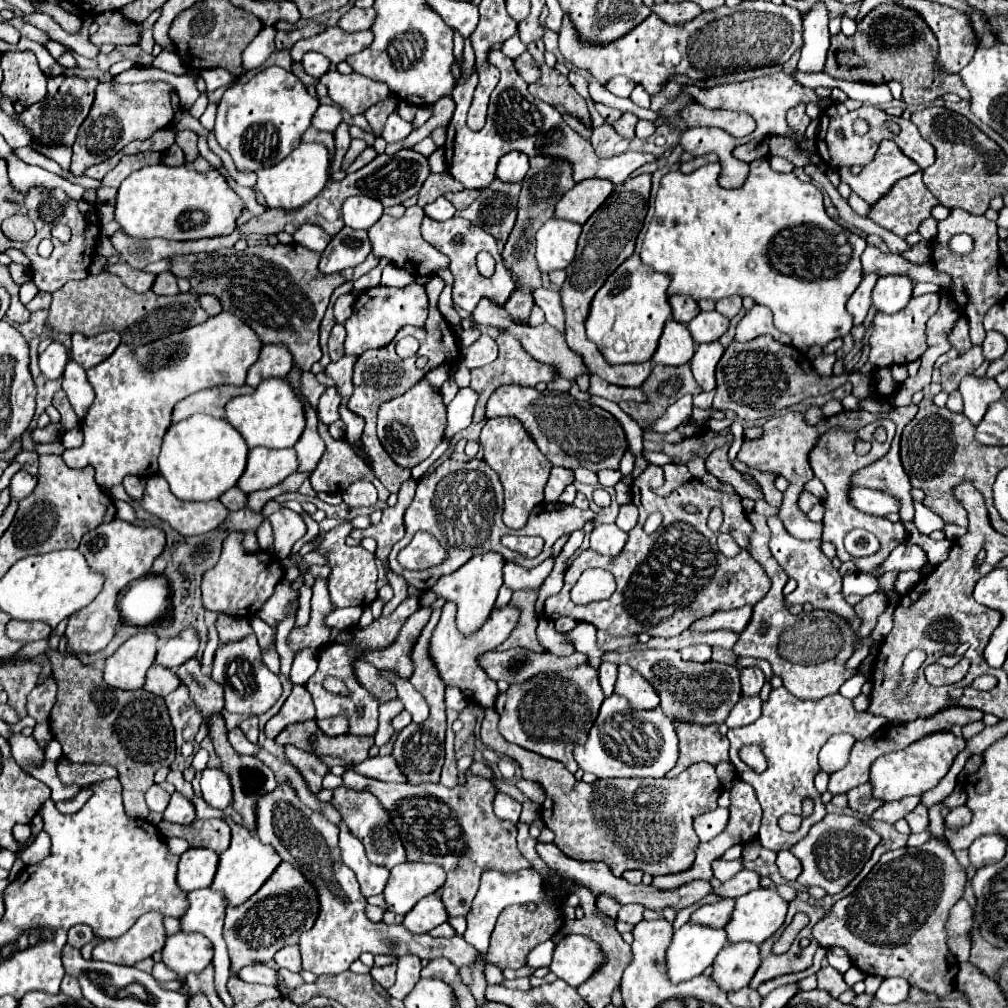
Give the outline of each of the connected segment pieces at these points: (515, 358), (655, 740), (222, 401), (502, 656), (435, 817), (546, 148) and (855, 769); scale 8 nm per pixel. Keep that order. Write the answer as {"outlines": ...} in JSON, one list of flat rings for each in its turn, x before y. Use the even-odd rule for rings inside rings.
{"outlines":[[[502,331,500,337,496,339,498,347,500,347,500,355,494,363,490,365,484,365,480,369,472,369,472,383,470,387,478,391,480,399,476,403,476,409,474,409,474,423,478,421,484,421,484,407,486,407,486,401,490,399,490,395,500,387,500,385,508,385,508,383,516,383,516,385,522,385,522,387,536,387,536,383,544,381,548,383,552,379,552,369,540,361,536,361,530,353,526,353,522,349,522,345,518,343,516,337,512,337,508,331]],[[616,693,604,699,600,715,588,733,588,741,574,749,580,769,596,777,656,777,662,779,678,761,678,737,672,721,660,707,652,711,634,711,628,701],[618,721,630,721,618,727]],[[224,385,224,387,212,387,212,389,204,389,198,391,194,395,188,395,186,399,178,401,172,413,172,425,194,415,194,413,208,413,212,417,224,417,224,405,238,397,244,395,248,389,248,385,244,387,234,387,234,385]],[[524,647,494,651,480,657,480,665,494,681,506,681,510,685,512,683,520,685,528,681,528,677,534,677,536,673,564,671,582,663,588,663,588,657,578,651,574,651,568,657,552,657,552,653,530,651]],[[346,769,342,779,344,787,348,789,370,791,376,795,382,809,390,813,392,823,400,833,408,861,436,863,446,871,446,883,436,891,436,895,440,895,448,917,466,917,484,871,500,869,502,873,514,873,530,867,516,847,516,825,498,819,492,811,496,789,488,779,476,777,468,771,466,785,452,789,440,783,384,783,358,775,352,769]],[[494,49,494,53,490,53,488,59,492,65,500,69,502,77,490,95,488,119,480,131,470,131,466,127,470,89,476,87,476,79,458,83,452,91,456,111,448,125,448,139,444,143,444,153,446,153,446,167,450,175,454,175,454,179,460,181,466,189,484,189,494,179,498,159,510,151,524,151,528,157,548,155,548,157,564,159,572,165,572,175,576,183,596,177,596,179,608,179,616,187,622,181,626,181,632,175,632,171,636,171,640,165,648,161,656,161,654,155,636,153,636,151,628,151,610,159,600,159,594,153,592,145,588,141,582,141,582,135,578,135,572,127,568,127,568,123,562,119,562,115,554,107,550,107,548,103,528,93,528,85,516,73,510,57,504,57,500,49]],[[940,709,940,713,934,713,932,717,920,717,916,721,910,721,906,725,884,725,882,729,878,729,872,737,864,739,864,741,856,741,854,747,852,747,852,753,850,753,850,763,832,773,830,775,830,783,828,783,828,791,832,795,842,795,842,793,848,793,848,789,852,787,858,787,862,783,868,781,868,771,870,771,870,765,886,755,886,753,892,753,892,751,900,751,904,747,908,747,912,741,918,741,920,737,928,735,928,733,934,733,934,731,942,731,942,729,950,729,954,723,956,725,966,725,970,721,976,721,976,719,982,719,984,713,980,713,980,709]]]}

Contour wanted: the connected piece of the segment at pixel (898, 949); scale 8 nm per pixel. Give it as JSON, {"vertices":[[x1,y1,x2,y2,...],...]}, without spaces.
{"vertices":[[930,837,930,841,924,843,918,851,914,847,888,851,880,857,874,869,856,887,856,891,840,899,832,907,832,911,812,927,812,939,824,949,834,945,846,949,852,963,866,975,904,977,912,987,918,987,920,991,946,997,954,991,952,981,958,975,956,955,952,955,948,949,946,921,952,905,964,893,964,883,966,883,966,873,958,865,950,845,940,843,934,837]]}

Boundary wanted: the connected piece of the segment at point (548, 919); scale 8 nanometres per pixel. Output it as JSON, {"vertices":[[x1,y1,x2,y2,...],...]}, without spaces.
{"vertices":[[512,905,508,907,508,911,500,913,498,917,498,923,496,923,496,929,492,933,492,939,490,939,490,949,486,953,486,959,502,969,520,969,526,965,526,955,538,945,538,943,544,943,548,941,560,927,562,927,562,919,560,917,560,911,558,909,552,909,548,905,538,905,536,911,526,911,524,907,520,905]]}

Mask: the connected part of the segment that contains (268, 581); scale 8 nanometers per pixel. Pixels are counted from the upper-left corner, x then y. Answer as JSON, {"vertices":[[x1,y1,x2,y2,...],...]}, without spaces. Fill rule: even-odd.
{"vertices":[[230,533,224,541,220,561,202,577,202,601,204,607,218,613,224,611,236,617,252,617,260,611,260,605,272,597,276,583,282,579,284,567,280,565,274,553,254,551,248,553,242,549,242,533]]}

